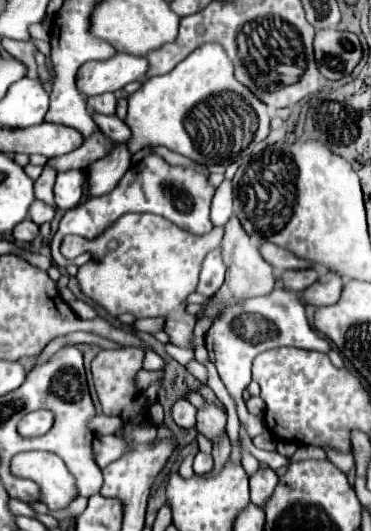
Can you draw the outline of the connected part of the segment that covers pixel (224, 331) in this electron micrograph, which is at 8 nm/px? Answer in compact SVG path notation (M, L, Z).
M281 287L273 289L269 295L243 299L231 307L227 307L223 311L223 315L207 331L205 345L209 351L209 359L213 361L213 365L219 371L221 381L225 383L229 395L235 399L239 421L251 439L257 437L259 433L263 433L263 429L267 429L261 417L253 417L247 411L245 401L243 401L243 391L251 383L251 361L259 353L263 353L267 349L283 347L283 345L299 347L299 349L313 349L313 351L321 351L321 353L329 351L329 343L309 327L305 307L301 305L299 297Z

